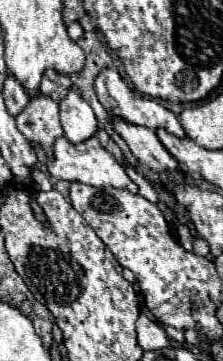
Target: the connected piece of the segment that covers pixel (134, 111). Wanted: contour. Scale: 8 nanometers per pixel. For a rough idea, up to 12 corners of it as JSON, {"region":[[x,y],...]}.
{"region":[[115,69],[95,79],[101,105],[115,117],[185,137],[175,113],[135,95]]}

